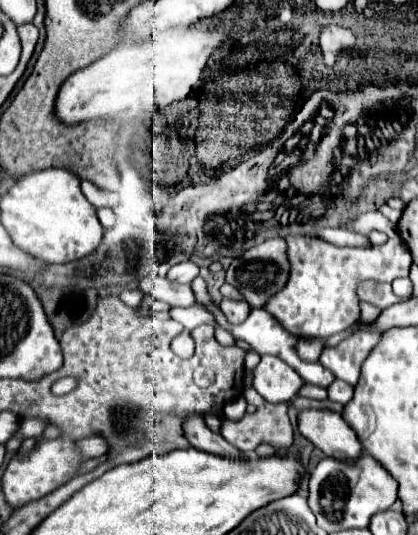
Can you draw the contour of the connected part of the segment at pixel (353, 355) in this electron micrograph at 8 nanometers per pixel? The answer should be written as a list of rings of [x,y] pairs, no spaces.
[[[361,329],[343,339],[335,347],[325,347],[319,363],[331,369],[337,379],[343,379],[351,387],[359,381],[359,371],[371,349],[379,343],[383,331],[377,329]]]

